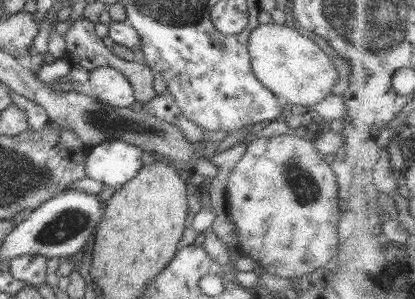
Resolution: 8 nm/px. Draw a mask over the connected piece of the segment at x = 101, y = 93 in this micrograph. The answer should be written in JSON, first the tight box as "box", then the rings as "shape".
{"box":[85,66,134,107],"shape":[[[109,66],[89,71],[85,84],[86,93],[92,98],[113,107],[129,107],[134,102],[132,87],[120,72]]]}

